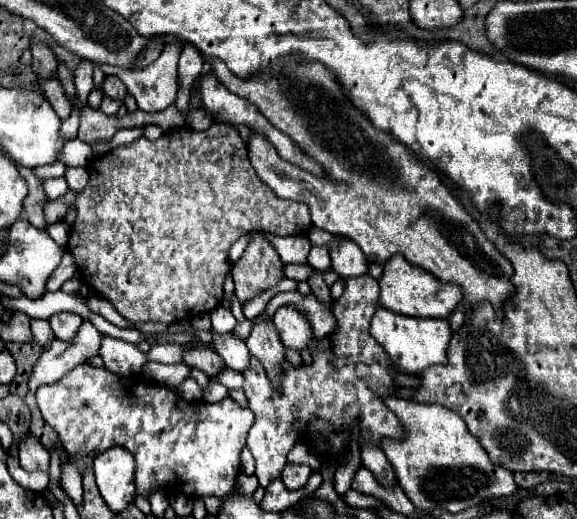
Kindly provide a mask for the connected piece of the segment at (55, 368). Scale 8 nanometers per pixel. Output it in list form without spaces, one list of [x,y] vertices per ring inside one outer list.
[[[88,319],[82,323],[82,327],[80,327],[72,345],[54,339],[50,343],[50,347],[44,349],[44,353],[36,361],[34,369],[30,371],[30,381],[28,381],[30,391],[36,393],[36,389],[40,385],[60,381],[76,365],[80,365],[88,357],[96,355],[100,339],[102,339],[100,331]]]

